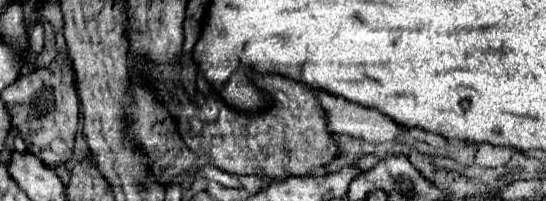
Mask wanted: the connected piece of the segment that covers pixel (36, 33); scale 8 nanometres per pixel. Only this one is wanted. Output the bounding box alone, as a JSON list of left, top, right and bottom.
[30,21,44,53]

